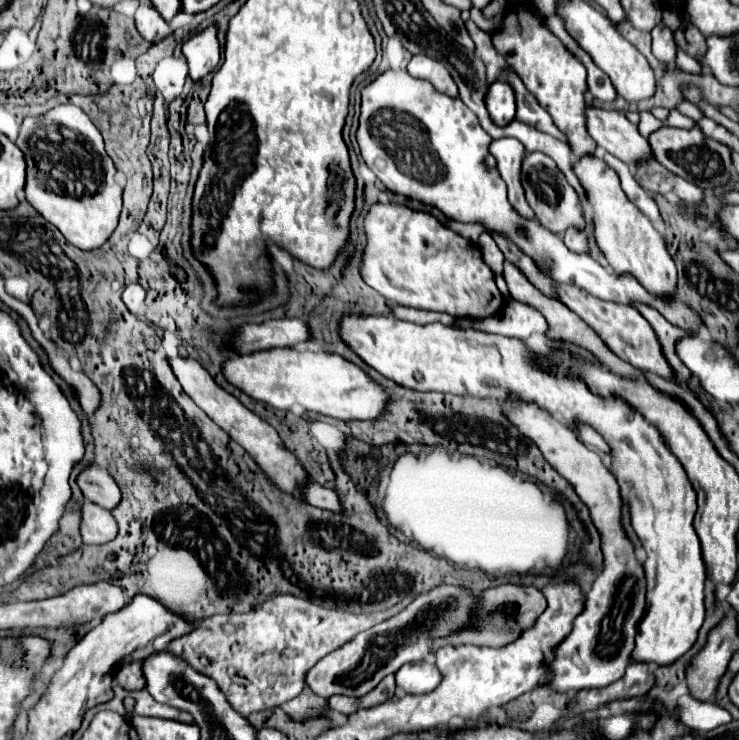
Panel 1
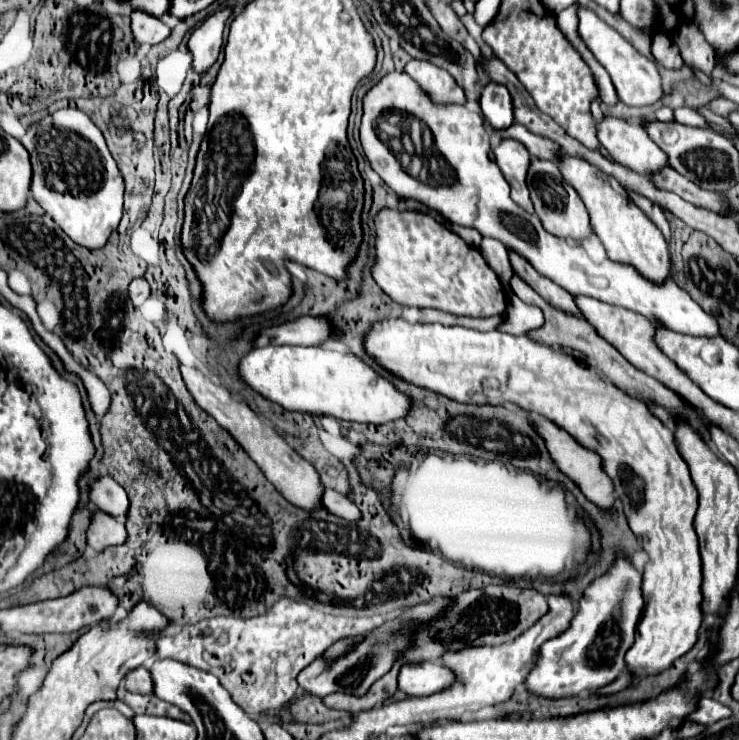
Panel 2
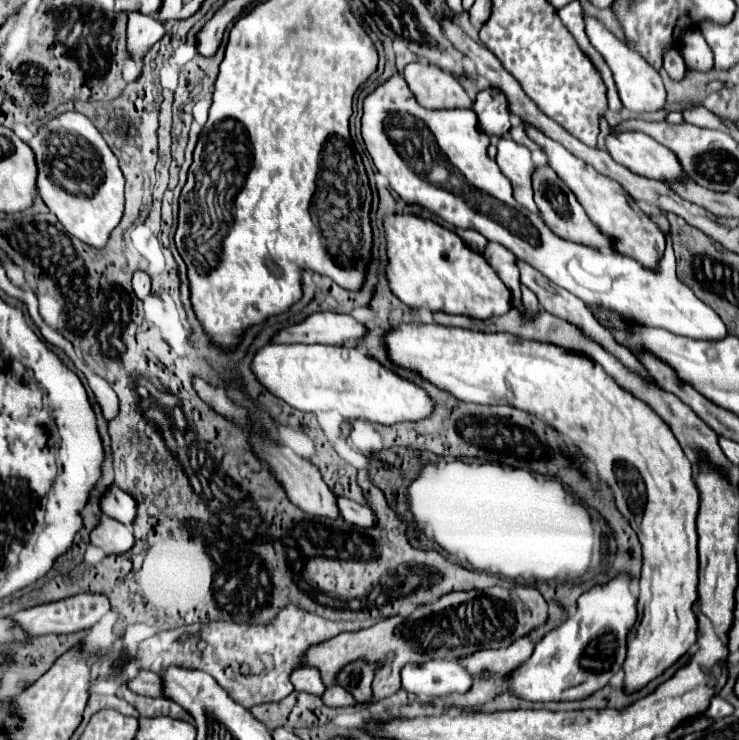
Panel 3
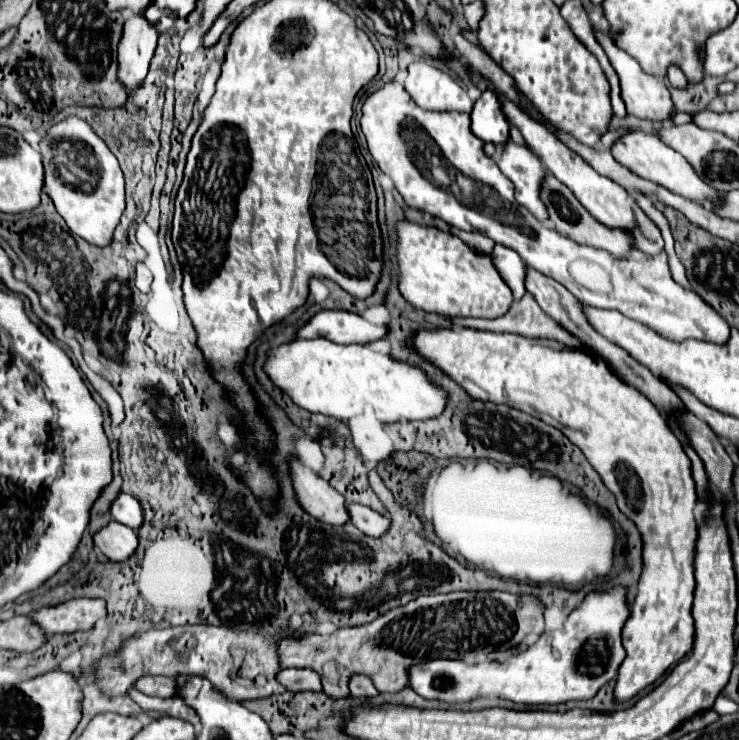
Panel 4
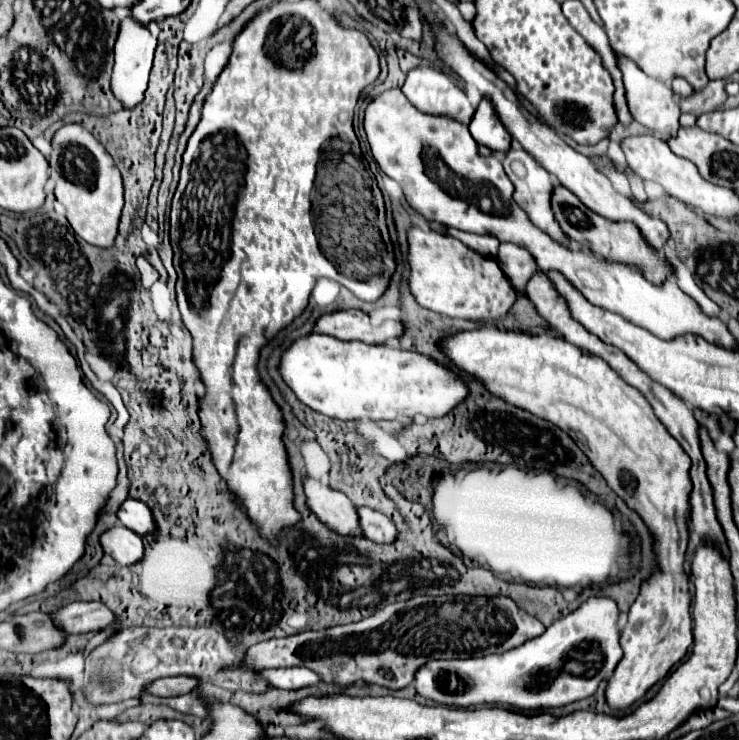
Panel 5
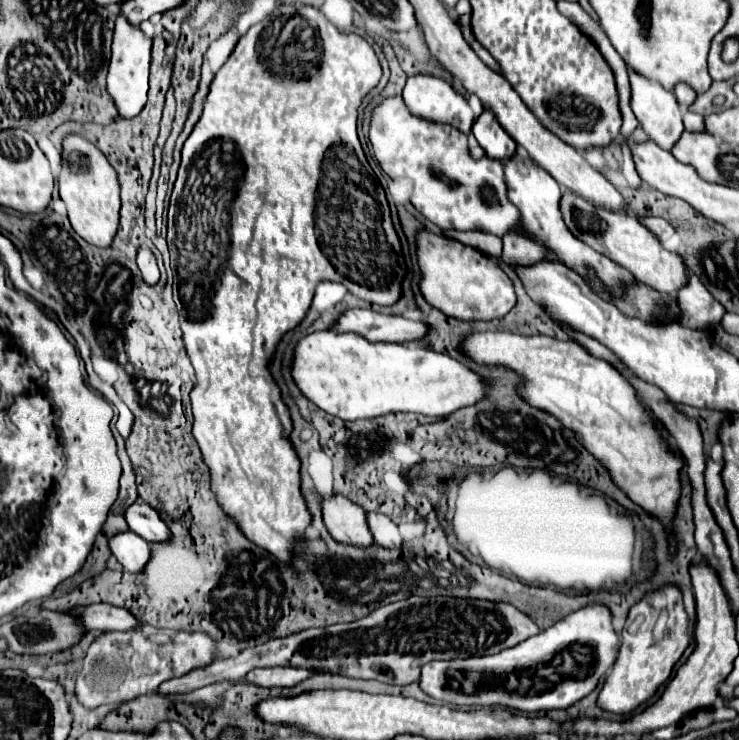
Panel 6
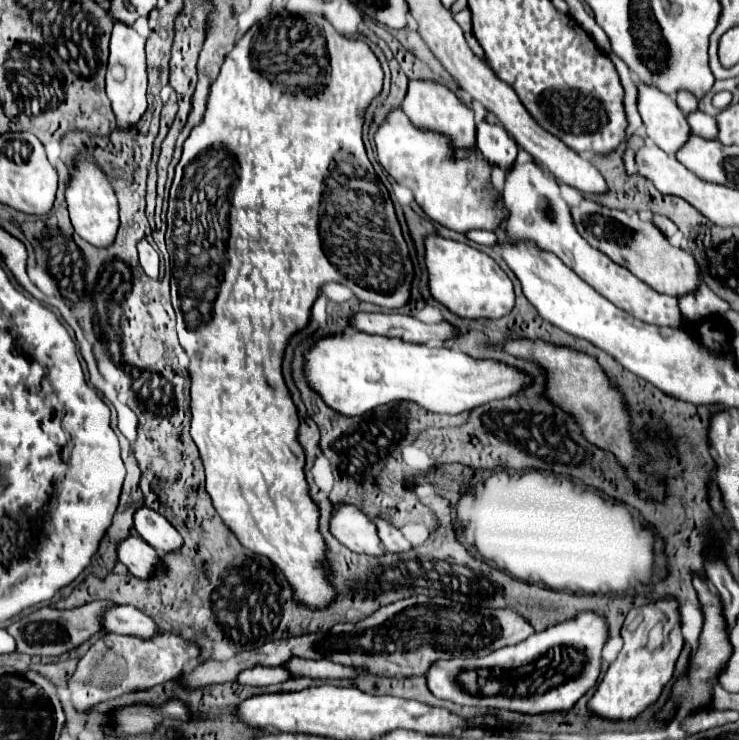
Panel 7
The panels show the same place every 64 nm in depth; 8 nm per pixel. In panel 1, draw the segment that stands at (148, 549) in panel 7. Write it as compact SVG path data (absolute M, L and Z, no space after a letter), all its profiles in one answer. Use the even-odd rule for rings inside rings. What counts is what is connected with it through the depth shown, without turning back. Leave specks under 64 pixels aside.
M84 502L82 504L82 522L80 534L84 544L106 544L118 534L118 526L110 510L104 510L98 504Z

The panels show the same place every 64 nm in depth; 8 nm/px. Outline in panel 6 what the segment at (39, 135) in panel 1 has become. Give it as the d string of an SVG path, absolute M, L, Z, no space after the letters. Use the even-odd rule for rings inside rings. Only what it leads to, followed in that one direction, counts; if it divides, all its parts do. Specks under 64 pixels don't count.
M66 134L62 138L58 194L68 208L68 218L76 234L94 246L108 248L118 230L120 184L116 178L116 170L112 168L112 164L108 164L108 158L80 134Z

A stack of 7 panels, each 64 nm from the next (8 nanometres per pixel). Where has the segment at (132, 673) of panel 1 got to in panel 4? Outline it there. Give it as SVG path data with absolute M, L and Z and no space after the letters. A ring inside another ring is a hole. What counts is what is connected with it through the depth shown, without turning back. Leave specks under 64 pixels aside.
M142 676L134 682L134 688L158 698L170 698L176 696L176 680L168 676Z

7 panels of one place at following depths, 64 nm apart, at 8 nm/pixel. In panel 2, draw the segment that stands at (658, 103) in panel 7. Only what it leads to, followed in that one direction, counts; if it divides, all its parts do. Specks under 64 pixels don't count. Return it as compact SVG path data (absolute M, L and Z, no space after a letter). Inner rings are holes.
M578 6L578 34L588 46L588 50L596 56L596 60L606 68L616 86L618 98L628 106L650 106L654 104L664 92L660 84L660 74L656 64L642 56L630 42L626 42L614 28L610 28L604 20L600 20L592 10Z

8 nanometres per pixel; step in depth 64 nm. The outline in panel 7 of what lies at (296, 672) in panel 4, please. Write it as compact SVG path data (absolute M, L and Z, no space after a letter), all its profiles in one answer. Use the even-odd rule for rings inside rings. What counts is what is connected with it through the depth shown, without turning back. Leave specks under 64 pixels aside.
M284 666L276 668L248 668L248 672L240 672L238 682L240 684L250 684L250 686L270 686L270 684L280 684L290 680L292 674Z

